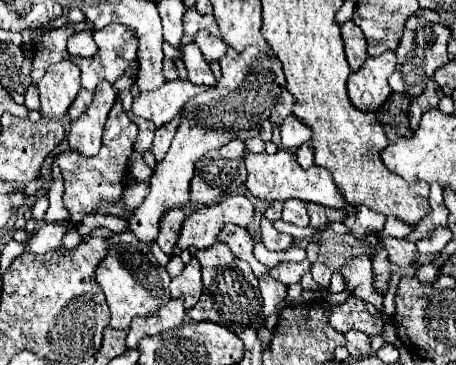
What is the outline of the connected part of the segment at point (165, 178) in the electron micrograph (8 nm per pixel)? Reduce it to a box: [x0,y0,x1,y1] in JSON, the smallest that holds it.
[127,46,285,244]

